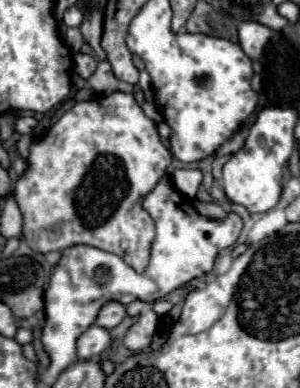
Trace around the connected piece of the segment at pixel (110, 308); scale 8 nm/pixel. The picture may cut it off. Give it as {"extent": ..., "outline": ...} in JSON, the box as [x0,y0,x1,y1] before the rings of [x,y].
{"extent":[96,301,126,329],"outline":[[[110,301],[106,303],[100,313],[98,313],[98,319],[96,319],[96,325],[98,327],[104,327],[104,329],[114,329],[116,325],[120,325],[120,321],[126,317],[126,307],[122,303],[116,303],[116,301]]]}

